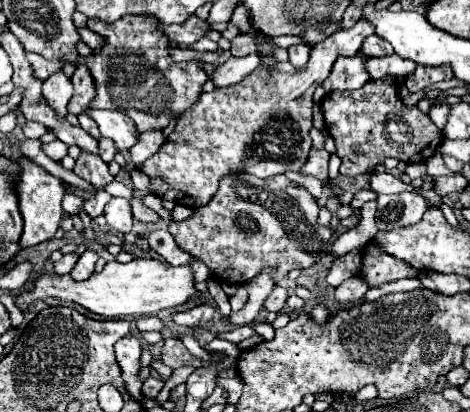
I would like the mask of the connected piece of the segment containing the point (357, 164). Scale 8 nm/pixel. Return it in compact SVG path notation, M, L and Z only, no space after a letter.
M370 80L360 90L332 92L322 100L326 128L336 142L336 154L342 160L340 174L368 174L386 158L400 162L424 162L442 142L442 132L418 108L408 108L400 102L396 80Z

